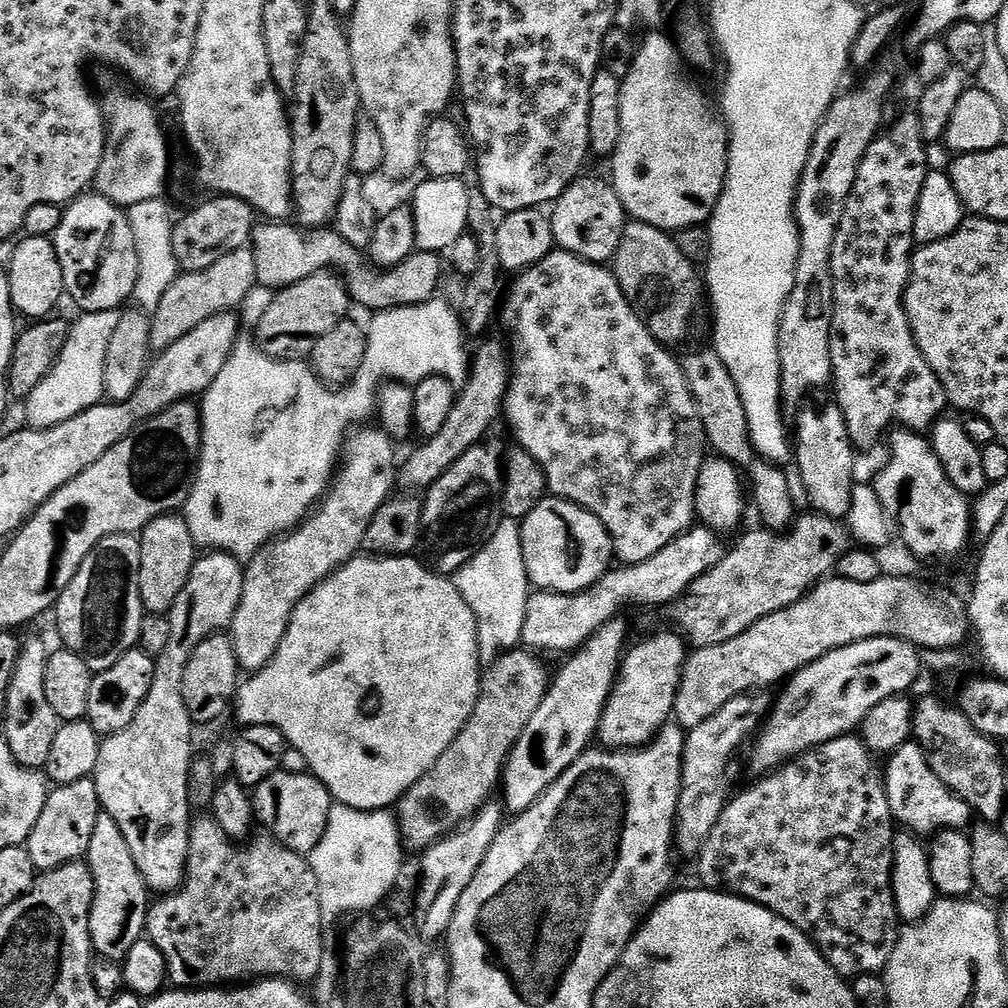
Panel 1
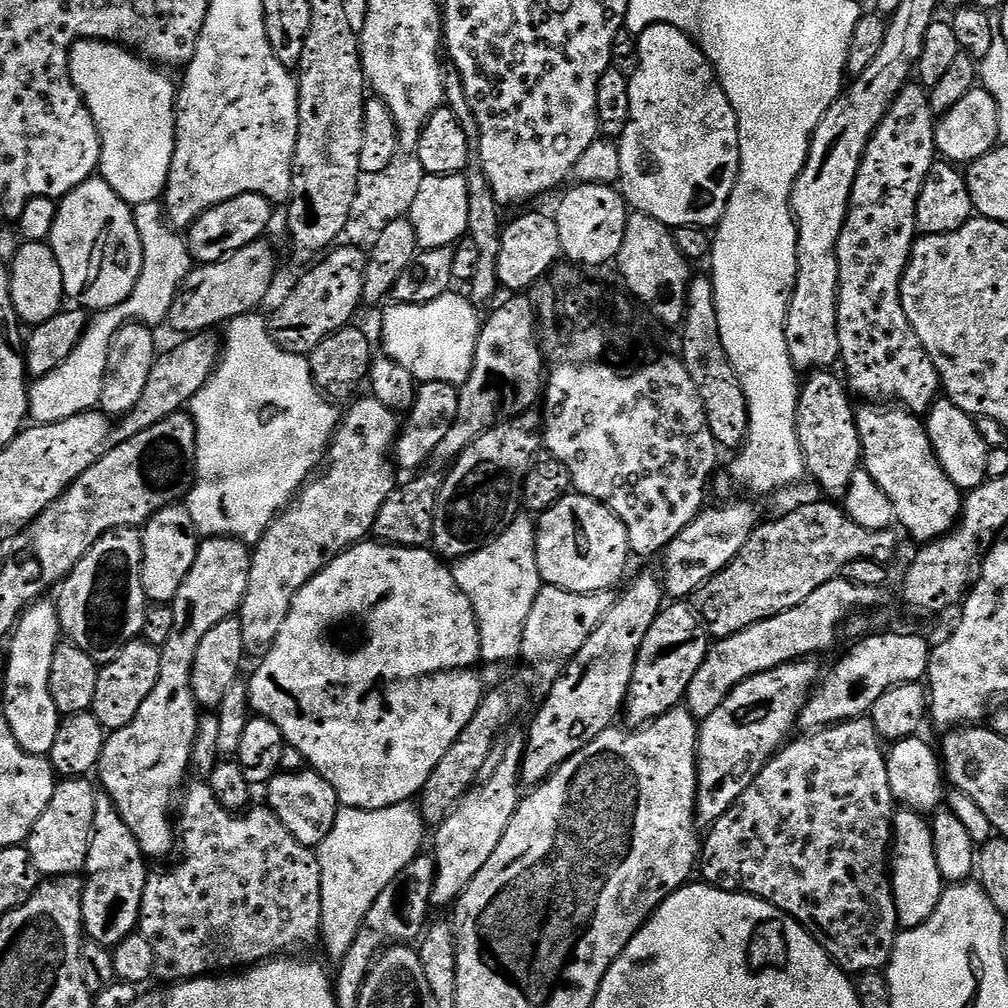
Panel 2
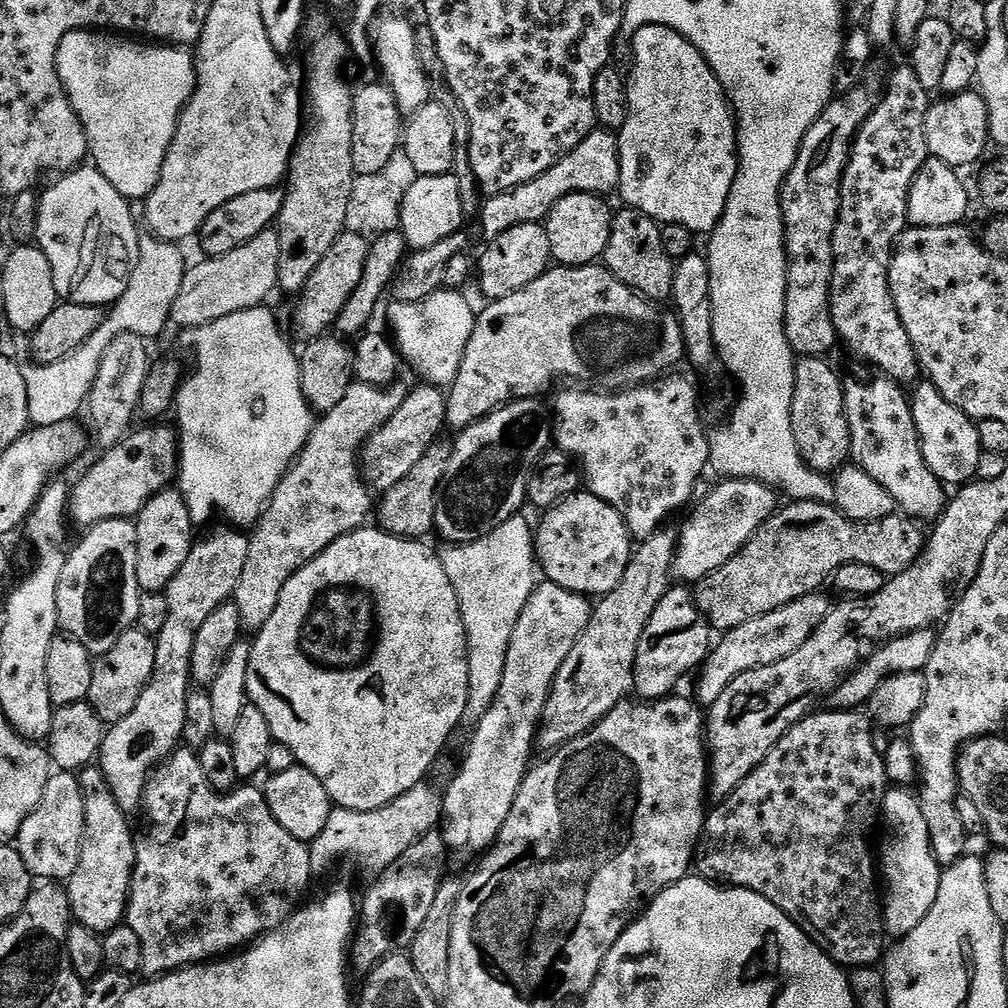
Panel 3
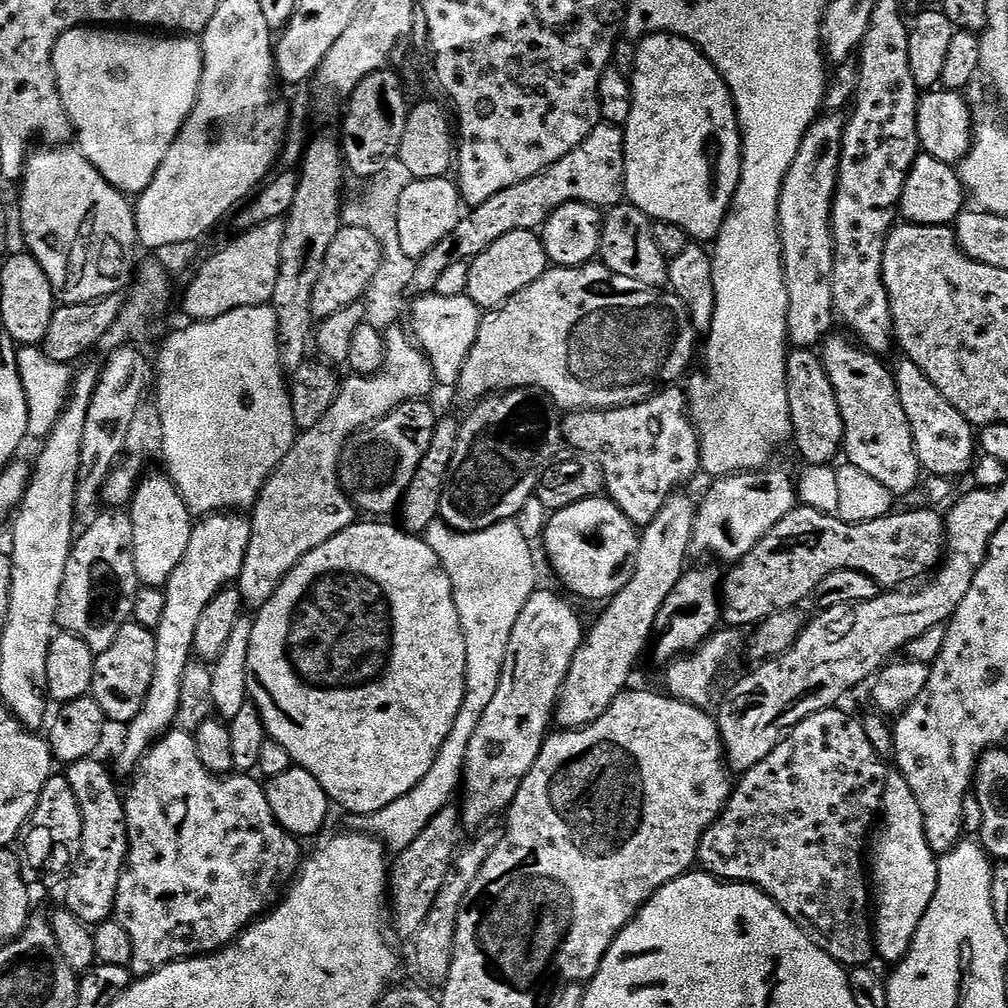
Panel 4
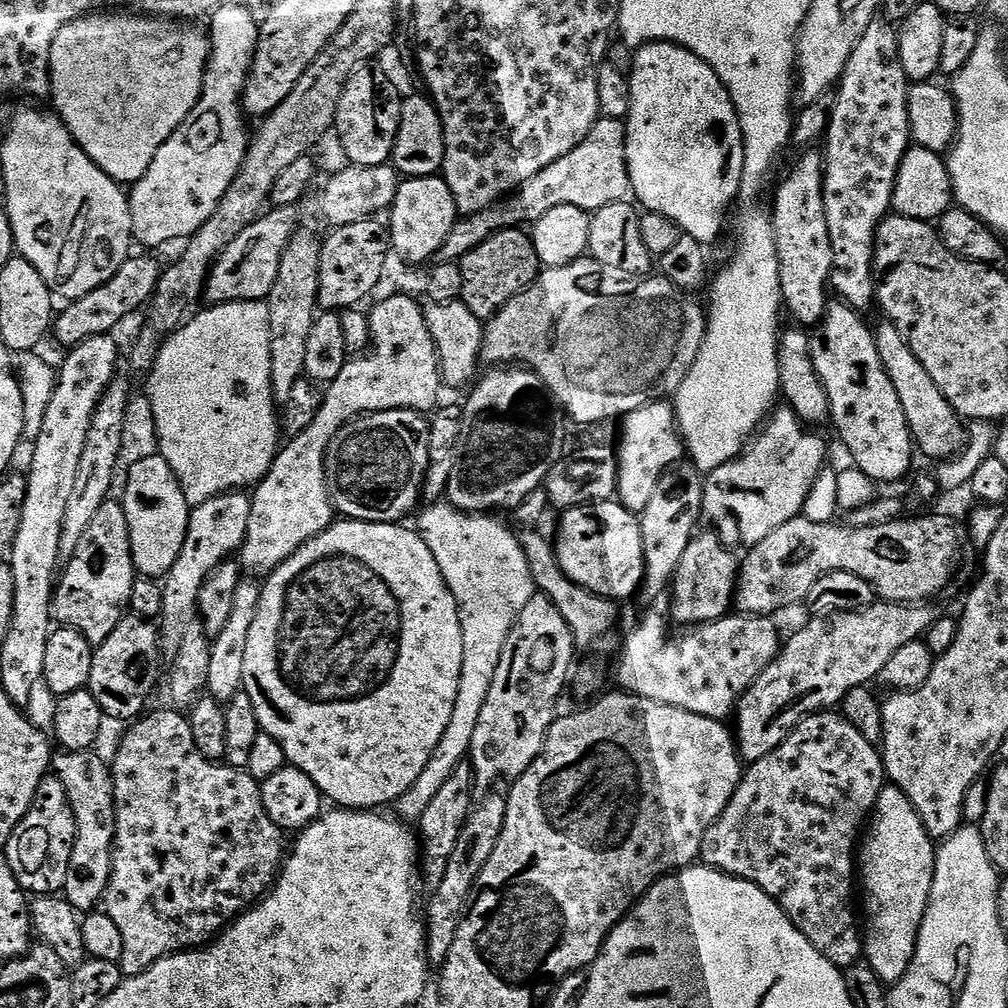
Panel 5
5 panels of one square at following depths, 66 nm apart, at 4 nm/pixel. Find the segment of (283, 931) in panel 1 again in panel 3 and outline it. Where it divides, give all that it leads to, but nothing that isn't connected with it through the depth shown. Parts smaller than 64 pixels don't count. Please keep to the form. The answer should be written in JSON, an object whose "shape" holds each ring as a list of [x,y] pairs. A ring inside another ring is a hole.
{"shape":[[[181,746],[162,763],[152,769],[148,777],[148,784],[144,787],[142,813],[148,819],[148,829],[136,841],[136,861],[132,870],[132,888],[128,891],[128,905],[126,907],[126,926],[138,934],[138,942],[142,946],[142,972],[145,977],[159,978],[175,972],[181,968],[190,968],[197,964],[211,962],[217,958],[227,957],[237,950],[253,943],[265,932],[273,932],[280,927],[298,905],[305,899],[304,891],[312,880],[314,865],[312,863],[312,849],[305,841],[294,838],[290,830],[282,830],[278,818],[270,814],[270,806],[266,802],[263,791],[259,787],[237,786],[231,792],[213,792],[200,769],[200,757],[187,746]]]}

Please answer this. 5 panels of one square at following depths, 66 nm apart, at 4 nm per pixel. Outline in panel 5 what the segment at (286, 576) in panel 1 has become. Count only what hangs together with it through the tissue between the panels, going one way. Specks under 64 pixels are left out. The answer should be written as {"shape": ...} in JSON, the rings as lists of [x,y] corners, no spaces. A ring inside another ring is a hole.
{"shape":[[[399,294],[386,301],[375,303],[371,308],[372,312],[367,313],[369,322],[369,334],[371,336],[370,351],[367,354],[361,355],[359,358],[349,359],[345,364],[342,374],[338,374],[338,378],[332,380],[332,383],[327,385],[326,395],[320,401],[320,409],[314,418],[314,422],[310,422],[310,426],[305,432],[291,437],[287,441],[288,445],[281,447],[276,453],[276,458],[273,460],[270,470],[264,475],[263,480],[255,485],[254,491],[251,493],[250,499],[252,502],[252,510],[250,512],[250,526],[248,533],[244,539],[244,544],[240,547],[238,553],[238,564],[241,569],[249,577],[252,578],[266,578],[278,566],[282,566],[285,562],[291,559],[292,555],[296,553],[301,547],[307,545],[309,541],[315,540],[319,532],[325,532],[334,520],[334,509],[332,507],[332,500],[328,497],[328,480],[324,476],[324,455],[328,452],[328,447],[332,439],[340,433],[340,429],[345,424],[362,416],[367,416],[370,412],[385,412],[386,410],[394,410],[401,407],[405,402],[412,402],[408,400],[432,400],[439,394],[440,388],[442,389],[442,377],[440,375],[440,356],[436,353],[435,338],[430,334],[428,329],[428,318],[425,309],[420,309],[420,304],[414,297],[408,296],[409,294]]]}

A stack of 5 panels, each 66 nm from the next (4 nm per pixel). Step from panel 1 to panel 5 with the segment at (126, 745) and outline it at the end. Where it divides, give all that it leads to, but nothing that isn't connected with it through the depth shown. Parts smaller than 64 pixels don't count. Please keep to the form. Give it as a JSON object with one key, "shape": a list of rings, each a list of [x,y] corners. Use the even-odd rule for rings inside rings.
{"shape":[[[233,490],[223,496],[215,496],[206,502],[195,505],[188,518],[188,533],[180,551],[180,557],[163,577],[164,611],[162,632],[165,637],[172,636],[180,628],[180,620],[197,611],[200,591],[209,576],[229,559],[231,554],[239,553],[240,547],[250,526],[251,499],[243,491]]]}

